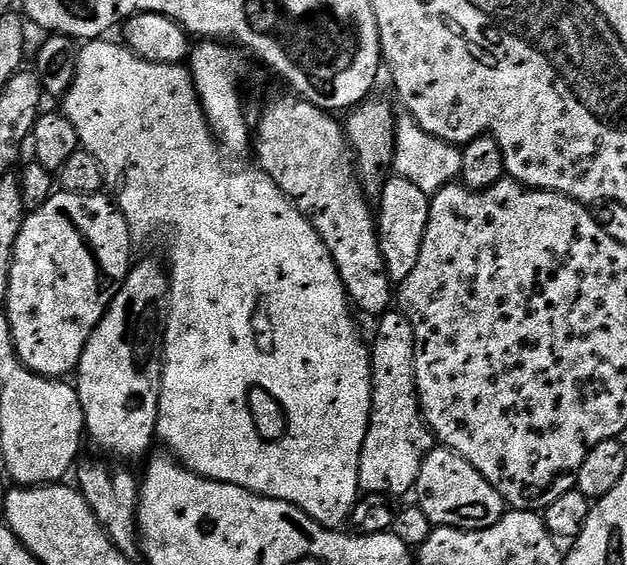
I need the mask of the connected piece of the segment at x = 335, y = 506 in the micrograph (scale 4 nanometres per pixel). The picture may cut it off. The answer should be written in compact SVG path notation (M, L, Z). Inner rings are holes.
M97 39L79 46L76 55L76 76L72 81L72 86L70 86L68 92L62 97L62 103L64 103L62 112L64 116L70 119L70 123L74 123L74 131L78 135L83 152L94 155L94 159L102 167L105 186L109 190L112 188L113 194L111 193L111 196L114 198L116 206L122 211L122 215L130 227L133 238L137 242L148 241L151 237L165 237L168 240L169 266L167 265L167 268L170 270L170 288L168 291L166 324L162 329L164 334L164 373L160 377L160 402L158 403L158 423L156 424L157 438L161 442L164 440L164 445L168 448L165 450L171 456L175 457L179 464L183 465L185 469L190 470L190 472L198 474L199 477L208 477L212 481L225 481L231 485L249 489L251 493L256 493L259 497L269 497L270 499L285 501L294 507L298 507L307 517L314 519L319 525L324 526L325 529L339 530L343 526L340 524L343 521L345 524L351 518L352 509L356 506L356 502L362 493L360 487L360 452L362 451L362 443L366 443L366 431L368 430L370 415L372 414L372 359L369 346L366 344L366 341L360 338L360 333L356 330L356 321L352 318L353 310L350 308L348 293L344 289L342 279L339 278L339 271L335 267L335 261L331 257L326 243L319 237L318 231L311 226L307 218L295 209L290 198L282 193L263 170L259 167L252 167L252 169L231 169L230 166L223 165L220 162L222 150L216 138L212 135L212 129L208 125L204 109L200 105L196 88L192 82L192 75L183 64L159 65L158 62L144 61L123 44L118 43L118 45L115 45L114 42L108 40L112 39Z

